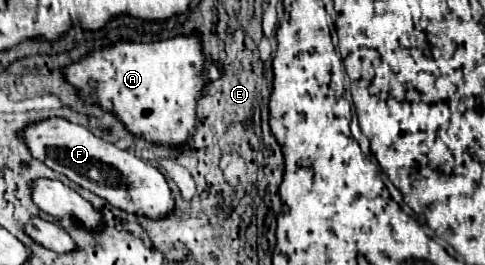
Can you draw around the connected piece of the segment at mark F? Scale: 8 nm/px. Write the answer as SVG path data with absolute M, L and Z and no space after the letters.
M52 117L26 127L26 143L36 159L46 163L50 169L66 175L76 185L96 193L106 199L110 205L134 213L140 217L166 217L174 211L172 189L162 175L162 171L136 155L118 149L114 143L108 143L96 137L82 125L70 123L60 117Z

